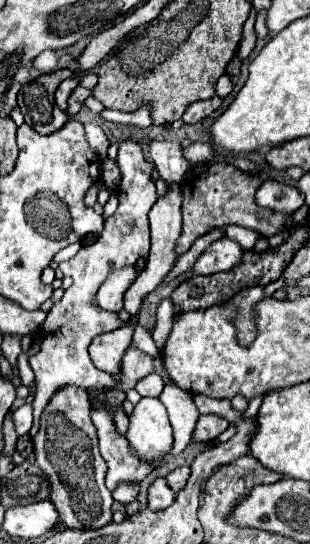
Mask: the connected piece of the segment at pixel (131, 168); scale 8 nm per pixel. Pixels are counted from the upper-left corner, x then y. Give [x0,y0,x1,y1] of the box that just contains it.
[29,140,157,436]

